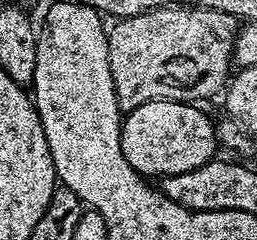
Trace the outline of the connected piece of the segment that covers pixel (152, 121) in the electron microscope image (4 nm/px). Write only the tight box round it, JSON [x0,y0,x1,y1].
[120,101,218,179]

